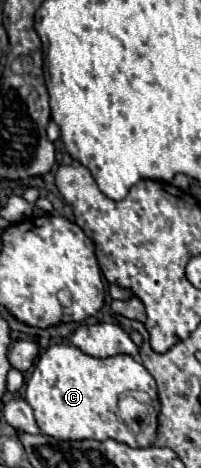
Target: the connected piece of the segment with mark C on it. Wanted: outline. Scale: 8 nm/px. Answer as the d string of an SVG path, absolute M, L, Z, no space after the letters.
M52 345L36 363L32 377L26 385L26 401L34 409L36 423L44 435L58 441L82 439L114 439L130 447L150 447L156 433L156 421L150 423L150 433L134 433L116 415L118 399L126 391L144 391L158 403L156 383L142 363L130 355L116 357L90 357L72 345Z

